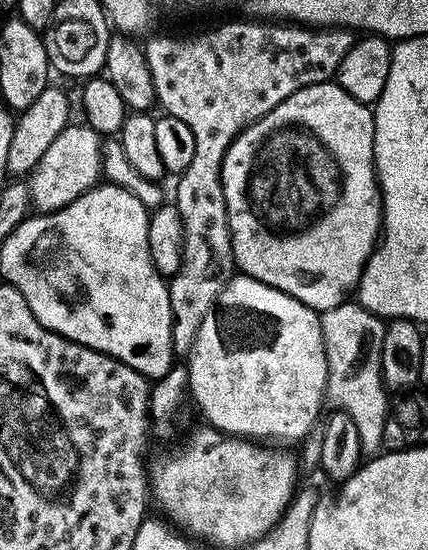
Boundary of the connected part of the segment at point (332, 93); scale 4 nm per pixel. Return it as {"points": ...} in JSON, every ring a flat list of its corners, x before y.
{"points":[[336,82,320,83,314,87,304,87,297,91,283,105,279,105,266,119,253,123,231,145,223,161,223,189,227,197,229,228,233,234,233,255,237,258,237,269,242,276,271,285,307,305,311,310,324,313,346,302,348,291,356,292,365,275,365,267,378,250,383,235,383,204,381,188,375,163,375,121,373,111,366,104,355,101]]}

